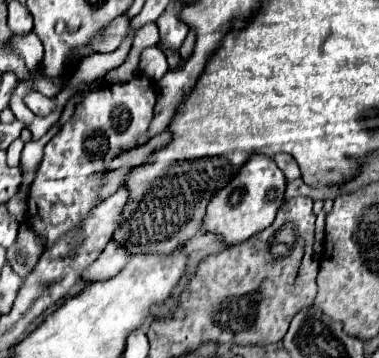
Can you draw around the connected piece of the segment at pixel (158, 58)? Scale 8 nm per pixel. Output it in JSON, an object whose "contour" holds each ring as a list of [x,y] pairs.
{"contour":[[[150,47],[150,49],[144,49],[142,51],[142,55],[140,55],[140,75],[144,75],[150,81],[158,83],[160,77],[166,71],[168,71],[166,55],[158,47]]]}

